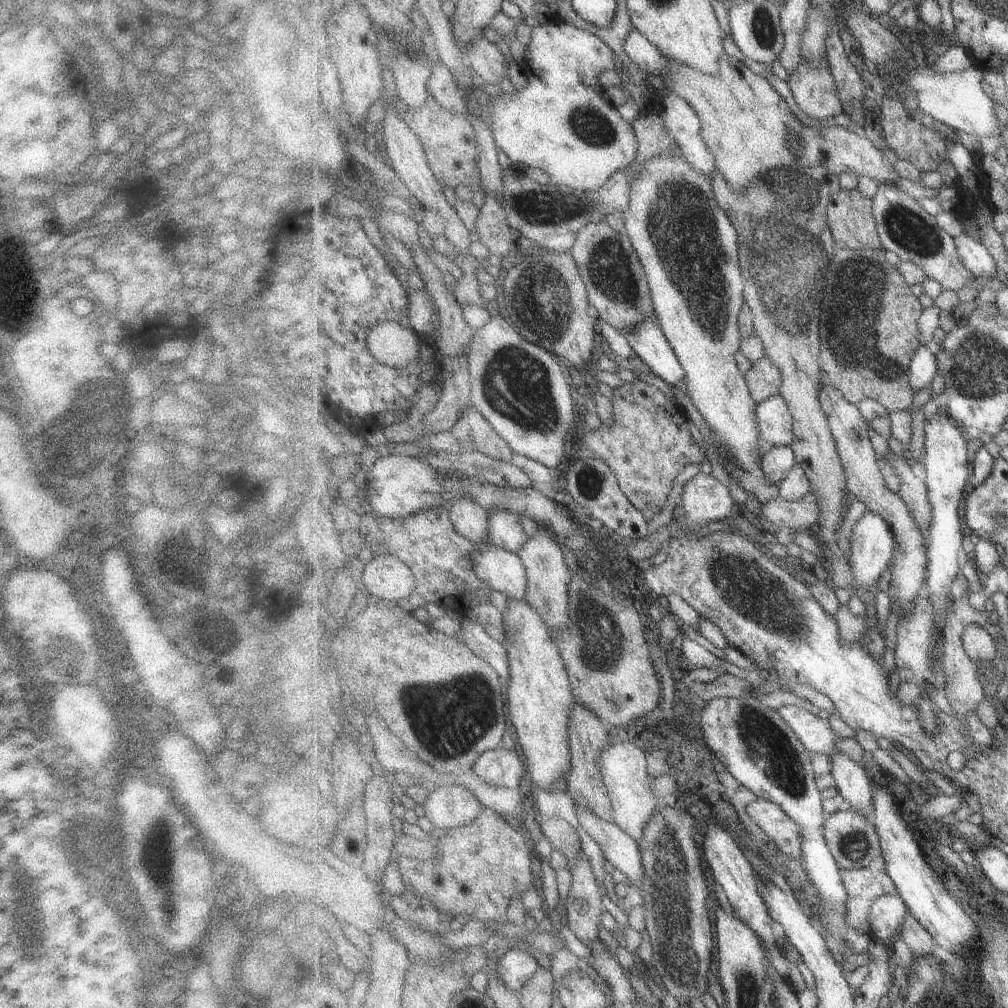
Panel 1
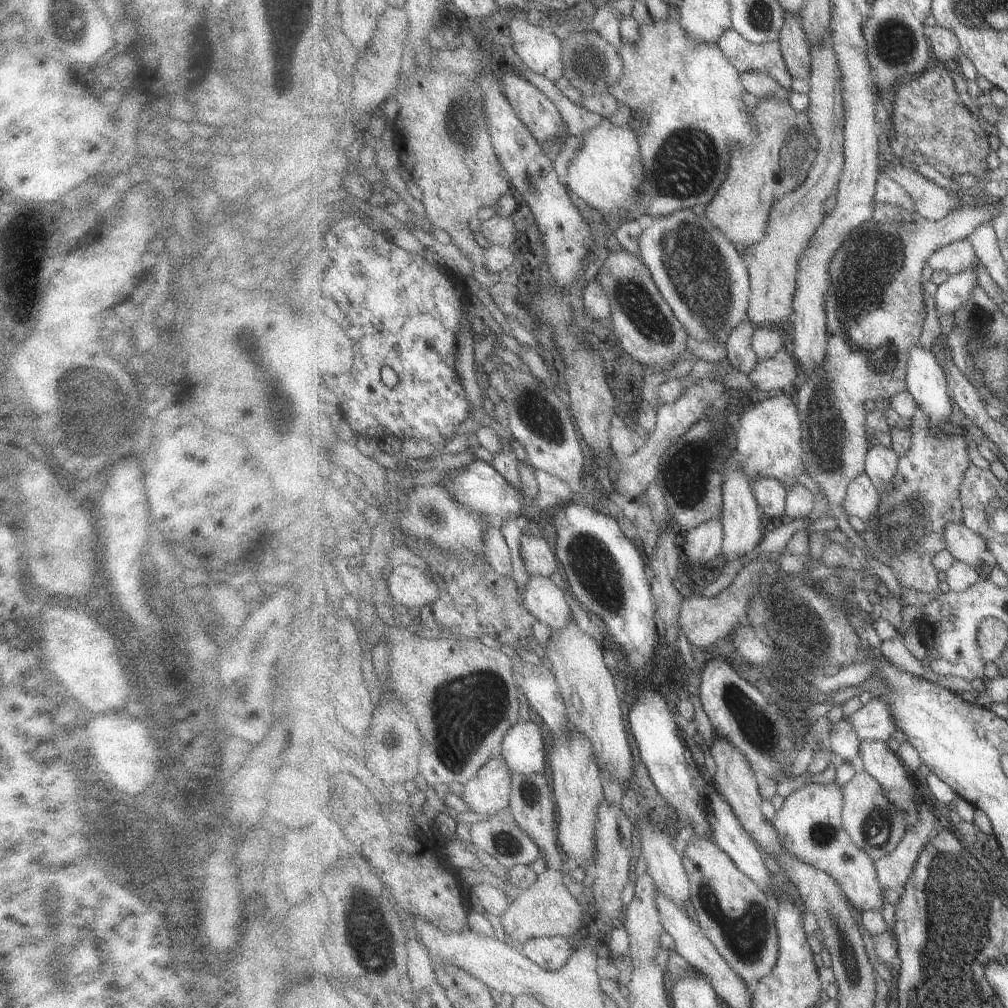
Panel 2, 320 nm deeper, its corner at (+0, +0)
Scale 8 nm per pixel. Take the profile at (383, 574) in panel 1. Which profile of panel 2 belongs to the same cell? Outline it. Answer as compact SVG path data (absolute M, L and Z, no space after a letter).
M397 565L388 578L393 600L419 609L433 604L440 597L440 588L431 574L421 567Z

